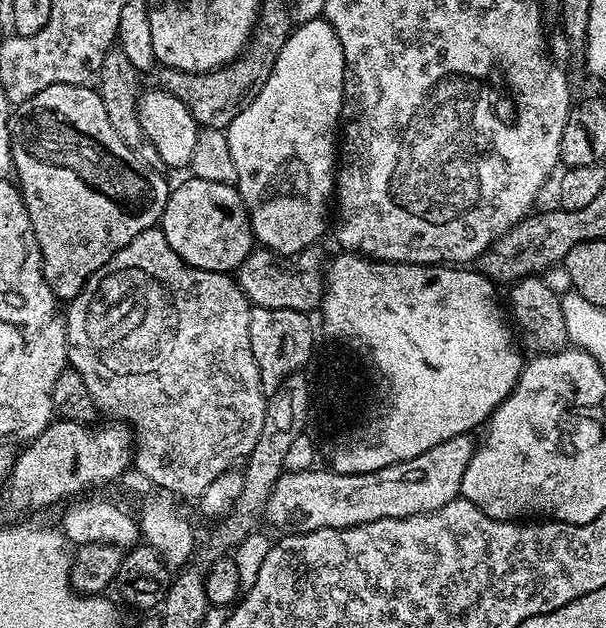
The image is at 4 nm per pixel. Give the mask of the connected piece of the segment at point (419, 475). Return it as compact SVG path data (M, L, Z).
M469 434L457 435L408 461L372 473L336 473L329 469L286 471L276 481L266 505L270 523L282 533L344 529L381 519L403 519L435 511L459 498L464 469L476 446Z

